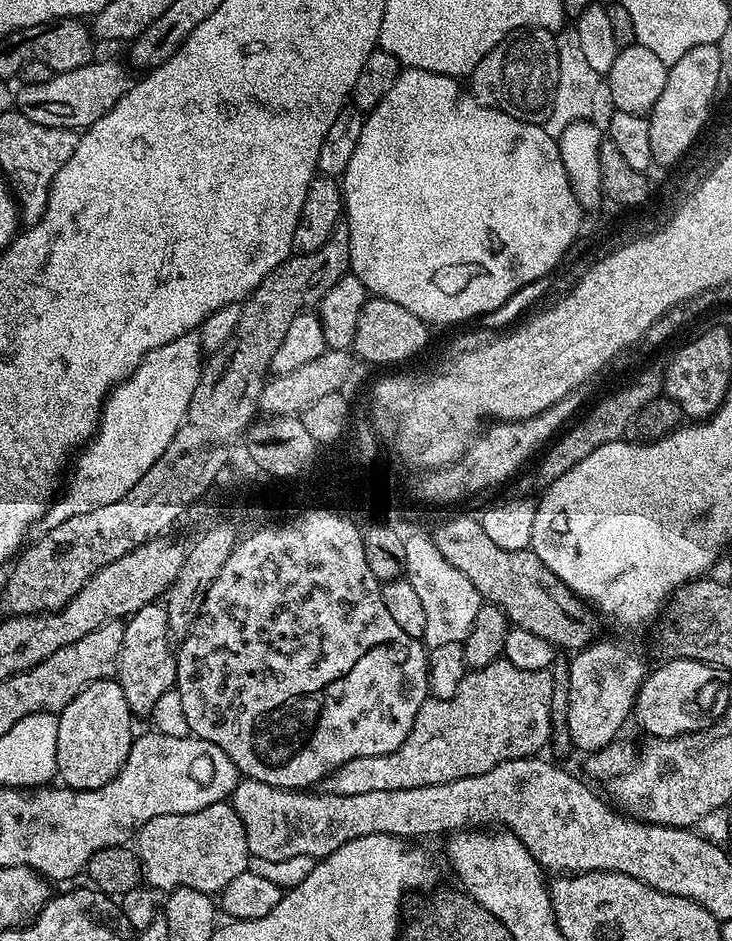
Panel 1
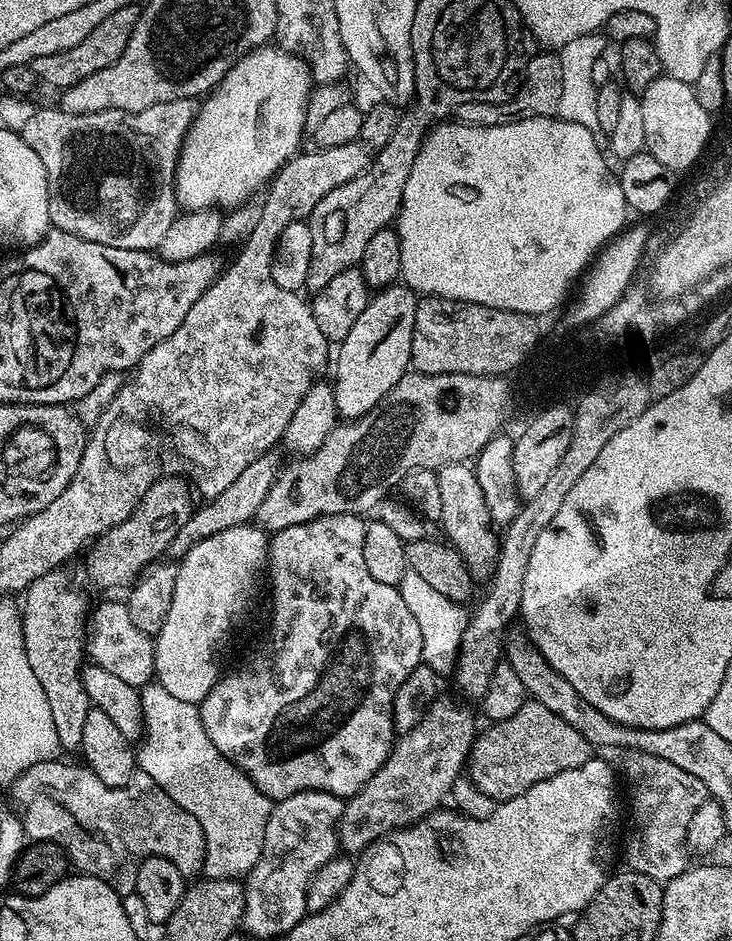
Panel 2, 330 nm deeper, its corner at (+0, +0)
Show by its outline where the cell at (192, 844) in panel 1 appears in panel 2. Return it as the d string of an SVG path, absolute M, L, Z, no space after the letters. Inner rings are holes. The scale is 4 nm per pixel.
M64 758L38 762L12 781L11 803L20 804L18 815L29 841L48 840L57 844L73 869L106 882L121 894L136 890L136 872L148 856L169 859L185 878L195 877L203 869L204 835L202 826L198 826L198 818L194 818L194 814L186 814L186 810L182 810L182 806L178 806L178 802L174 802L158 782L154 782L154 778L137 771L124 788L111 788L99 780L91 768L77 764L67 764Z

